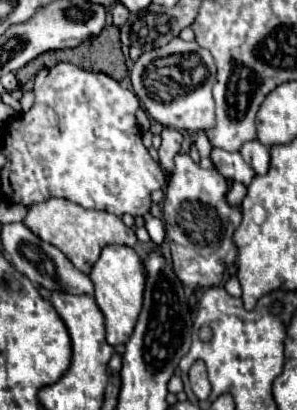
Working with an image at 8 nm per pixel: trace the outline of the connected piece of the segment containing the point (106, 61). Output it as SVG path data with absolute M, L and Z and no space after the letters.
M107 25L99 37L105 37L105 45L101 39L93 39L91 43L87 41L81 47L75 49L65 49L65 51L49 51L39 55L35 61L27 65L27 77L33 77L41 67L51 67L61 61L69 61L77 67L83 69L99 69L105 75L111 75L113 79L125 79L127 77L127 67L125 67L125 57L121 53L121 43L119 43L119 29L115 25Z

